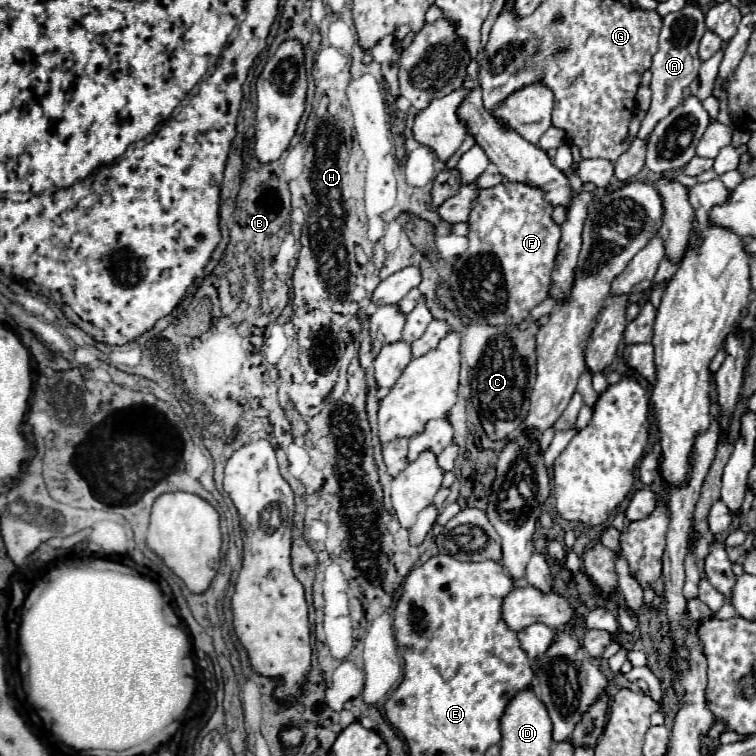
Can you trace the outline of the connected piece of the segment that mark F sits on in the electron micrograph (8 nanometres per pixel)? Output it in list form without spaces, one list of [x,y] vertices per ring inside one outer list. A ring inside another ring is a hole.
[[[502,182],[498,186],[480,190],[480,196],[474,202],[468,220],[470,246],[454,262],[452,272],[454,298],[458,302],[458,310],[462,312],[462,316],[466,316],[468,320],[484,320],[488,324],[520,322],[528,318],[532,308],[546,298],[560,242],[560,226],[554,222],[552,210],[554,206],[544,198],[544,190],[530,184]]]

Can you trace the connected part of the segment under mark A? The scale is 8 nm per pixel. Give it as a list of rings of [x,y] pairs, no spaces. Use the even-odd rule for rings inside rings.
[[[690,2],[682,10],[672,12],[662,20],[660,50],[654,54],[652,68],[650,68],[650,72],[652,72],[652,84],[650,84],[652,104],[640,126],[638,138],[648,138],[650,132],[654,130],[654,126],[658,124],[658,120],[662,120],[682,100],[684,88],[688,88],[690,82],[694,78],[698,78],[698,68],[702,64],[698,58],[698,42],[704,32],[706,32],[704,12],[700,6],[690,6]]]

